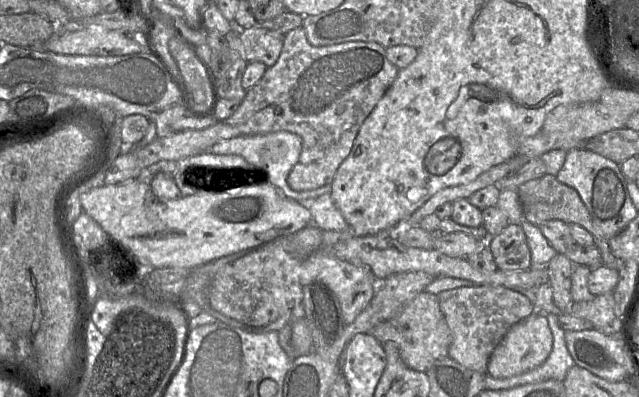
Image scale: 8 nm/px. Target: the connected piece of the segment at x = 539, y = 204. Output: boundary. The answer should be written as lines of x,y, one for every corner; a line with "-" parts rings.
545,174
542,177
523,183
516,190
523,207
524,219
535,226
539,226
550,220
561,220
566,224
580,225
592,234
594,246
601,253
602,264
607,268
619,270
620,260
612,253
607,239
602,236
598,227
595,226
587,208
575,189
560,183
556,176

